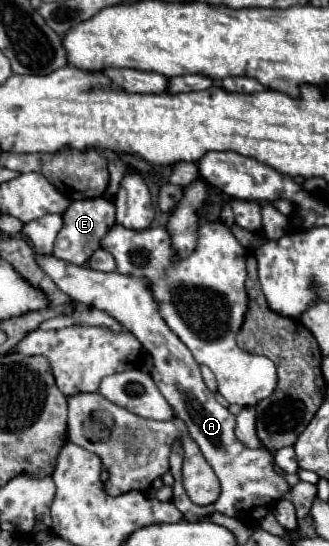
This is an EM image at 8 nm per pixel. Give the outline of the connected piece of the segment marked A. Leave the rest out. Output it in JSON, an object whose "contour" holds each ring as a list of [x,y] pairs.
{"contour":[[[34,253],[36,263],[50,275],[50,279],[56,283],[56,287],[70,295],[72,301],[82,303],[86,307],[100,309],[108,315],[112,315],[124,329],[128,329],[142,345],[144,349],[152,355],[152,379],[158,389],[162,389],[164,399],[174,407],[174,417],[182,419],[188,425],[188,433],[198,443],[202,455],[214,469],[216,477],[222,483],[222,495],[218,497],[216,503],[200,507],[190,501],[190,497],[184,491],[182,485],[182,475],[172,473],[176,483],[174,483],[174,497],[172,503],[184,513],[188,521],[198,521],[204,515],[210,515],[214,511],[220,511],[228,517],[236,517],[244,523],[258,523],[266,513],[274,509],[274,505],[288,493],[288,483],[274,473],[272,463],[274,457],[266,449],[248,449],[240,441],[236,441],[234,435],[234,415],[226,407],[222,407],[214,393],[206,387],[200,375],[200,365],[196,359],[190,355],[190,349],[170,331],[166,321],[162,319],[158,311],[158,301],[154,299],[150,291],[150,281],[134,275],[122,275],[118,271],[112,273],[102,273],[94,271],[90,267],[66,263],[54,255],[38,255]]]}

